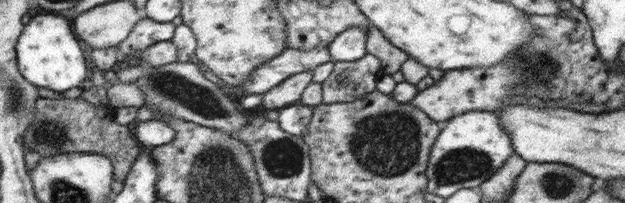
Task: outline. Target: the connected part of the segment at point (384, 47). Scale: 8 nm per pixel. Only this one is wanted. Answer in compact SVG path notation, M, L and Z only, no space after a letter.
M369 26L367 30L367 37L365 38L365 51L377 57L381 71L384 75L391 75L395 73L399 67L402 67L401 63L407 59L407 52L401 51L401 49L391 44L382 32L378 28Z

